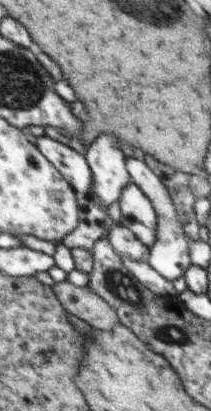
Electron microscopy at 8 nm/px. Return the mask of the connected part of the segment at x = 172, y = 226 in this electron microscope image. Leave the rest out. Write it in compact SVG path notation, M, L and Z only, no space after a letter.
M126 157L126 168L131 176L131 182L140 188L151 200L152 205L157 213L158 229L156 233L156 242L150 248L147 262L156 270L164 279L174 281L183 277L184 272L191 266L190 245L192 241L184 233L182 224L179 222L178 212L173 204L172 198L168 193L162 181L148 168L144 159L135 157Z

